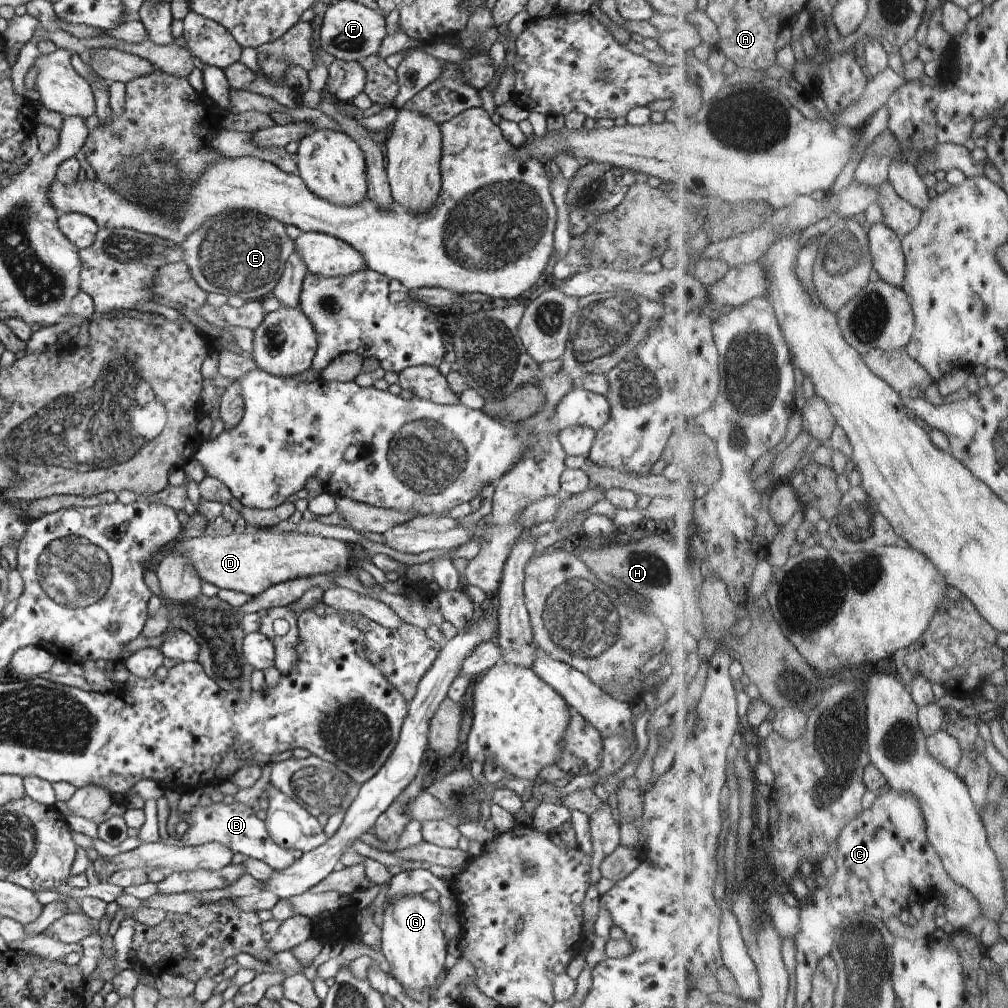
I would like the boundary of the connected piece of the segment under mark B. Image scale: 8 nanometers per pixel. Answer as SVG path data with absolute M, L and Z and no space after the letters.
M222 800L202 806L199 803L190 811L184 811L182 818L188 816L184 833L179 837L180 842L188 846L203 845L211 842L219 842L229 846L236 853L241 852L252 859L258 859L270 865L274 870L282 871L296 862L302 855L297 848L285 849L276 844L268 834L265 821L258 819L256 813L249 805L240 801L226 804Z

